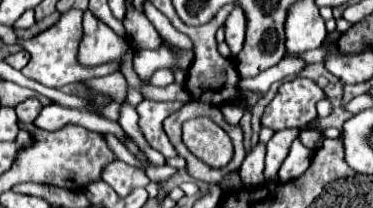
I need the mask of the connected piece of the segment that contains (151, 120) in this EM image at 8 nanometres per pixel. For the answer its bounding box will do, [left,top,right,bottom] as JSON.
[136,101,184,159]

